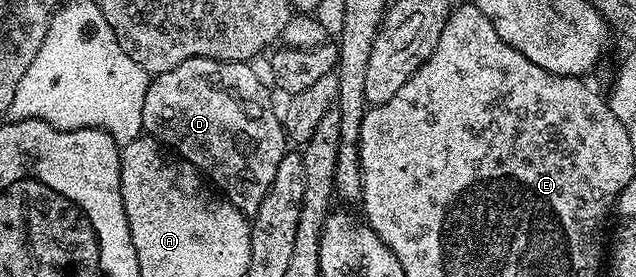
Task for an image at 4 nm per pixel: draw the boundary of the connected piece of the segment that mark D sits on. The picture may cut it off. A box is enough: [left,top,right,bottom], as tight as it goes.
[142,59,288,215]

